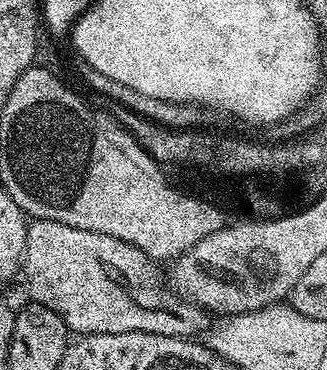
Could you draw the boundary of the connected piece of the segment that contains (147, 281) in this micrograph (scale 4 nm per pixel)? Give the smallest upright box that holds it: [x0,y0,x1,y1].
[22,218,205,338]

